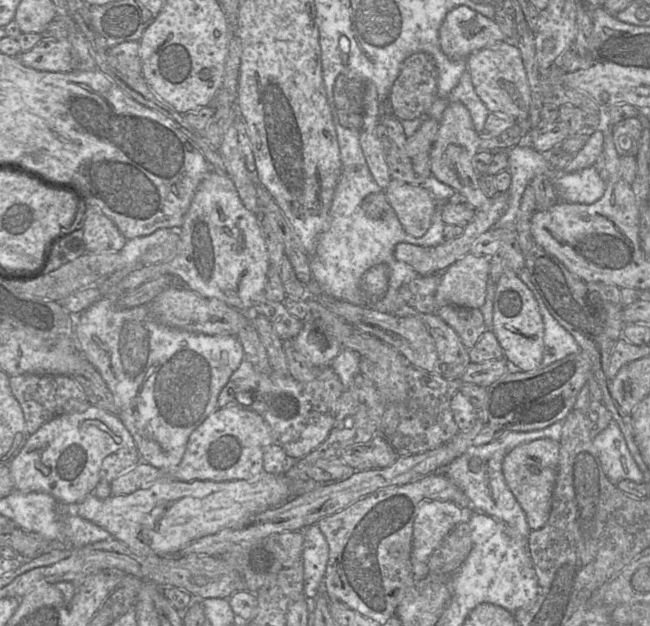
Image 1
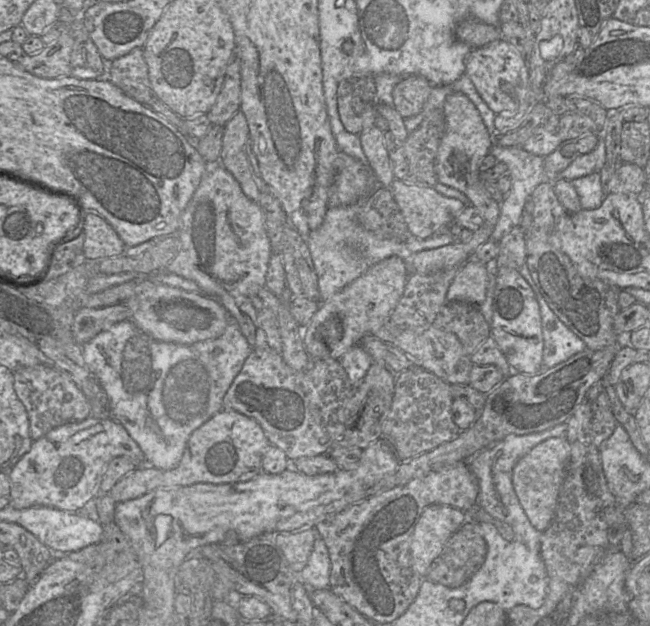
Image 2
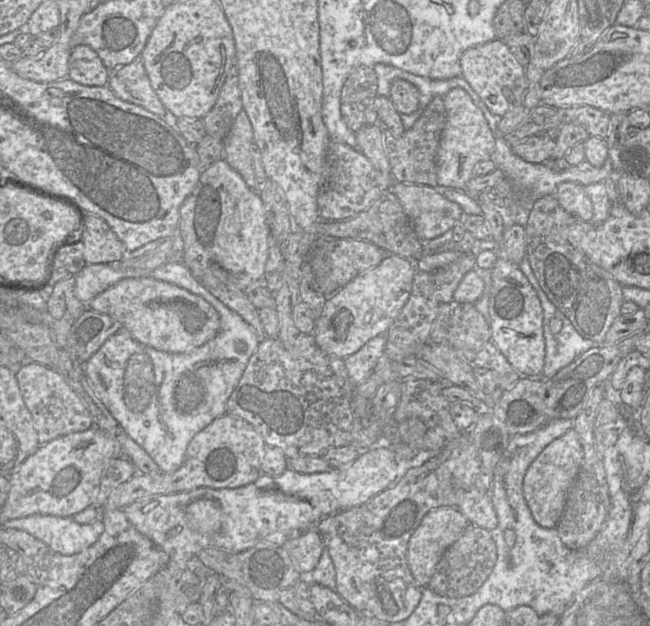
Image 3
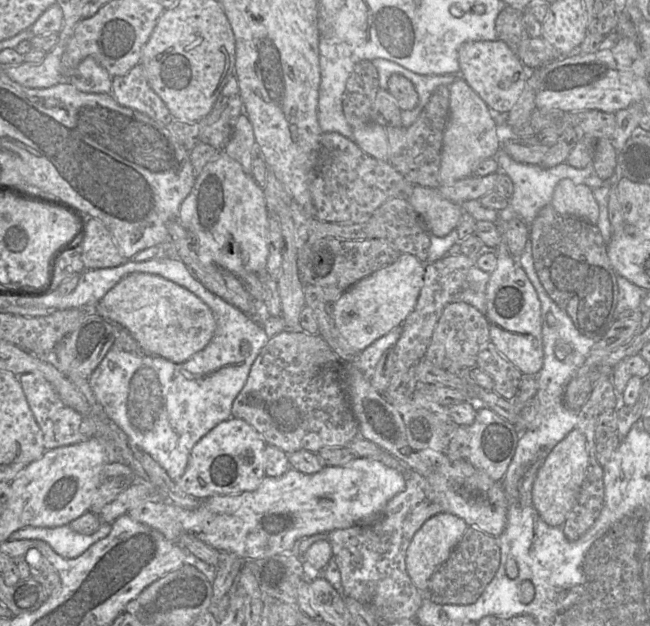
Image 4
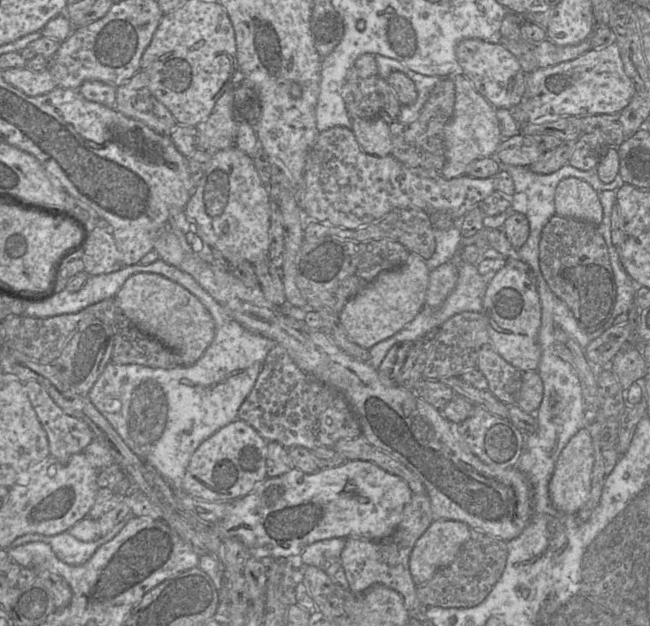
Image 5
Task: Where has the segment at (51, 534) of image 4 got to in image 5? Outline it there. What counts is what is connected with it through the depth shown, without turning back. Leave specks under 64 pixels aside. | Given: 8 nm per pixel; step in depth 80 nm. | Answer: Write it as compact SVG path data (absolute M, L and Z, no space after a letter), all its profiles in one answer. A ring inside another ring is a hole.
M129 517L115 525L106 535L89 542L76 539L68 531L53 536L25 534L14 540L9 548L40 541L48 544L62 562L73 566L81 565L88 561L101 545L113 539L123 529L128 519Z

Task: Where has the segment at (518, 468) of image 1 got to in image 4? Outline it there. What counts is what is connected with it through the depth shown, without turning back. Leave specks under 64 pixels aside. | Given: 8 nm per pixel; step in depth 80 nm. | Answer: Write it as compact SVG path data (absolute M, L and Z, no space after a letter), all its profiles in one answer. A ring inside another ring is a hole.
M572 430L549 453L539 468L532 488L532 502L541 518L550 526L560 527L576 503L589 465L585 435Z

